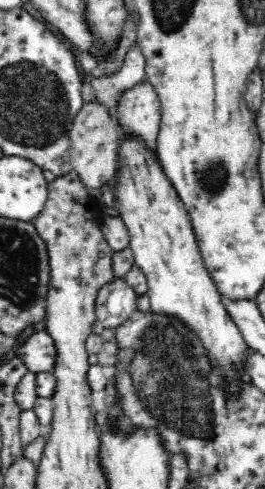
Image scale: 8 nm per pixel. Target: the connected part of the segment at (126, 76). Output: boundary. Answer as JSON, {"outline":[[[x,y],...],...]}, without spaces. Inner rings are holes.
{"outline":[[[137,45],[126,53],[124,65],[120,71],[111,75],[92,77],[92,86],[97,101],[109,108],[115,106],[123,93],[138,83],[148,83],[146,78],[146,59]]]}

